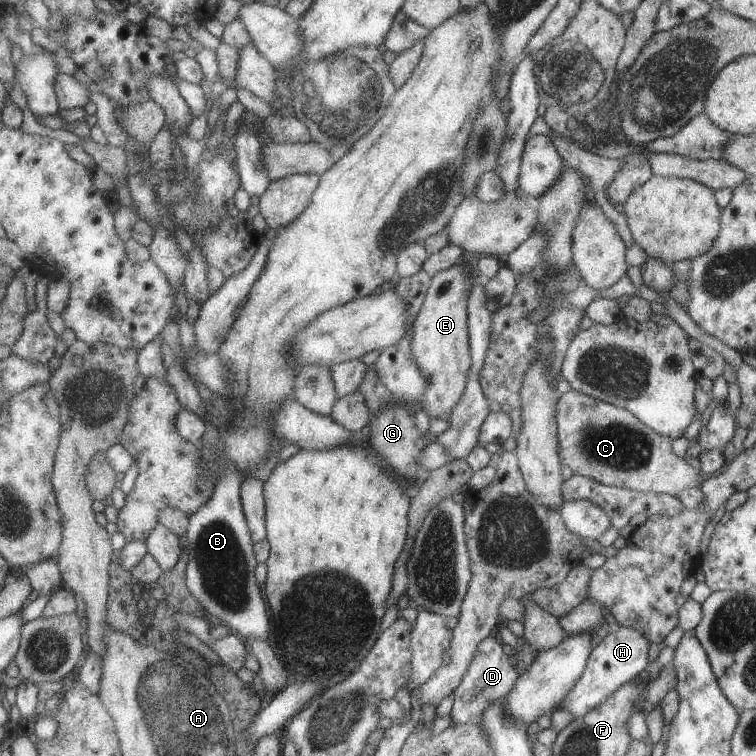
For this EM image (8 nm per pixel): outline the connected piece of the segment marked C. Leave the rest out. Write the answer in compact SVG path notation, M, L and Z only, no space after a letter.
M575 391L561 393L556 406L557 437L561 466L568 466L573 474L595 480L609 487L642 491L643 493L666 493L678 497L686 489L701 488L700 470L692 467L685 458L672 451L673 440L658 434L640 422L629 410L596 400L590 395Z

